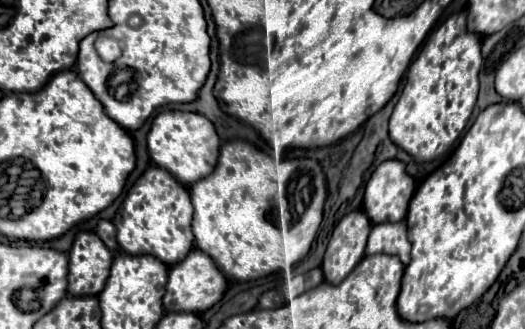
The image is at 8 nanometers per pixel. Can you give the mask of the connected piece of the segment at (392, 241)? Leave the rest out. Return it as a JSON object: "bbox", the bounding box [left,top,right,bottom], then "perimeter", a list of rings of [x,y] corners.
{"bbox":[367,221,411,265],"perimeter":[[[405,221],[399,223],[377,223],[371,227],[369,241],[367,241],[367,255],[375,253],[389,253],[397,255],[403,265],[409,263],[411,243],[407,239],[407,225]]]}

